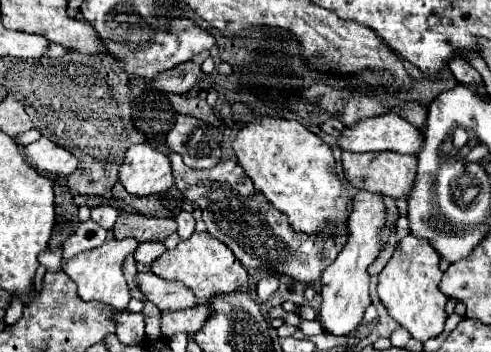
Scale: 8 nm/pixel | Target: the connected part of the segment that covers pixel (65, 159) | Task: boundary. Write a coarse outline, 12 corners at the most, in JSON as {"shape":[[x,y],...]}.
{"shape":[[50,139],[24,147],[28,161],[48,173],[70,175],[78,159]]}

